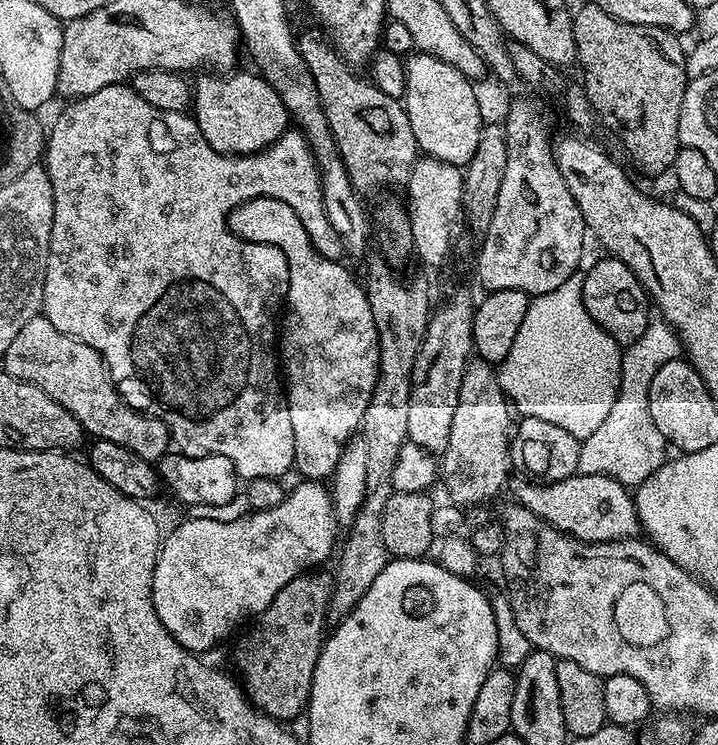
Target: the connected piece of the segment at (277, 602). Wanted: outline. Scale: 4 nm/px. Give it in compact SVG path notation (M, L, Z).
M309 570L286 582L274 594L274 602L251 621L252 629L236 644L238 679L248 699L273 720L289 722L308 707L314 670L326 639L324 620L334 579L331 571L320 571L324 570Z

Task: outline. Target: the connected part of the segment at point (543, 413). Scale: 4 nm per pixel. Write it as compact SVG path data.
M577 274L566 278L566 282L562 282L562 286L558 286L558 290L550 290L541 296L531 297L526 310L526 318L522 318L522 326L518 329L518 338L514 338L514 346L510 346L510 354L506 354L503 364L498 368L500 385L504 387L504 395L508 397L511 407L515 411L516 408L520 411L521 417L529 416L530 418L542 418L542 422L554 422L554 426L562 426L562 430L574 434L574 438L581 442L590 438L590 434L594 434L594 430L598 430L598 426L602 426L606 414L610 414L610 406L614 406L616 390L620 387L620 358L622 355L621 345L617 344L614 338L610 338L610 334L606 334L606 330L602 330L598 326L598 322L594 322L594 318L590 318L582 298L583 285L583 275Z

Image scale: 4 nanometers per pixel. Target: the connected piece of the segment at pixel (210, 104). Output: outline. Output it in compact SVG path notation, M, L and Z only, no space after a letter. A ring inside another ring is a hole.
M240 71L200 74L194 80L194 99L190 108L196 125L202 130L206 142L223 156L253 156L255 152L270 147L290 128L288 111L274 86L255 71Z

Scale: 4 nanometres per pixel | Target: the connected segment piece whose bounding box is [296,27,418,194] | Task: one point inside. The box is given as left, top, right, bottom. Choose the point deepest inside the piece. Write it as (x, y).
(372, 131)

